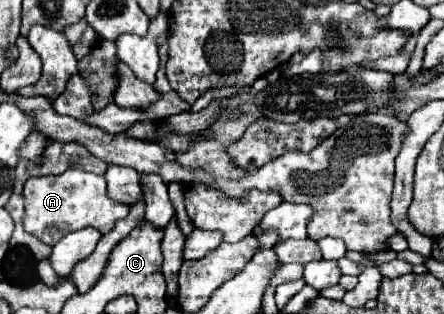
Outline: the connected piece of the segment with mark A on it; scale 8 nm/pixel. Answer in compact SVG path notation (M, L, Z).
M76 167L64 171L62 175L48 175L26 181L22 195L26 199L24 229L48 245L54 245L66 233L84 227L96 227L100 233L108 233L118 219L124 219L128 215L128 205L108 197L104 175L88 173Z

